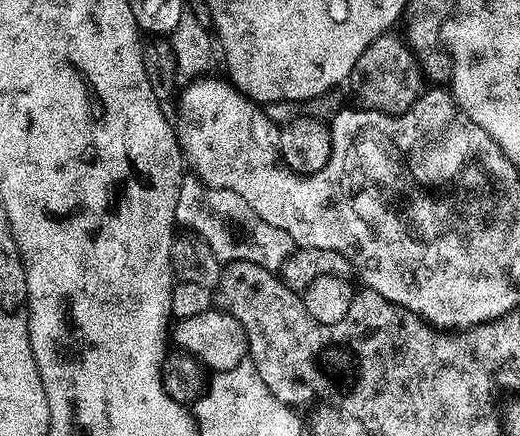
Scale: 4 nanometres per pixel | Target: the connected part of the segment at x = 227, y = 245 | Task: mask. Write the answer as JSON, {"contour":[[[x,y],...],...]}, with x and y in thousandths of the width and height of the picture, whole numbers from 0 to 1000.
{"contour":[[[371,401],[350,408],[335,498],[344,518],[360,516],[360,528],[388,546],[427,603],[473,599],[531,622],[569,569],[554,530],[508,509],[454,440],[400,431]]]}

